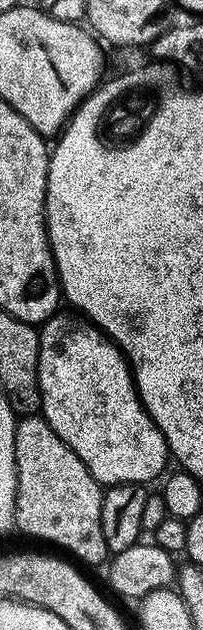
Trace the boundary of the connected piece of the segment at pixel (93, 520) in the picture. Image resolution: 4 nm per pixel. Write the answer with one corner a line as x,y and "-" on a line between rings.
39,415
21,419
16,425
16,474
17,529
44,544
61,548
56,549
61,553
69,552
64,554
81,565
100,564
110,556
102,532
105,489

